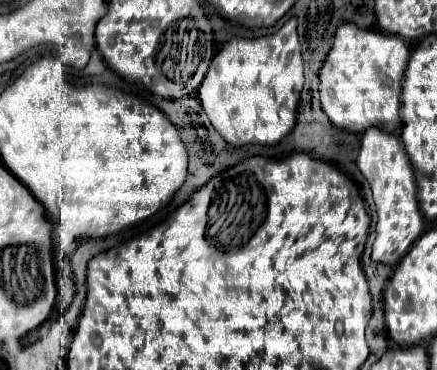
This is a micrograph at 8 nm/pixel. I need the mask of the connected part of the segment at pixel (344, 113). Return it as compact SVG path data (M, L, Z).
M351 22L339 24L333 48L319 72L323 112L337 128L349 132L363 132L369 126L395 132L401 124L399 94L407 60L409 44L403 38L397 38L397 34L385 34L373 28L363 30Z

